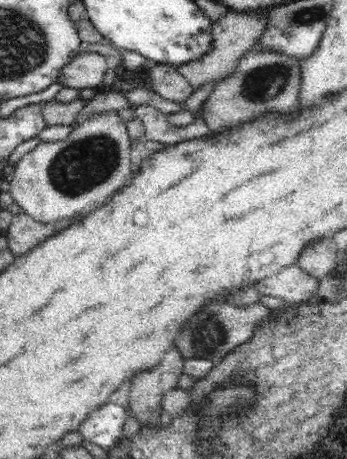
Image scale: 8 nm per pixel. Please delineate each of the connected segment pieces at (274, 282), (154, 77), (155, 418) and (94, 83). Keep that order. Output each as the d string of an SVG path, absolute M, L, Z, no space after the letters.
M288 268L274 278L268 278L266 282L258 284L258 292L264 296L282 298L287 305L298 305L308 302L318 290L318 280L310 278L300 268Z
M155 63L148 68L148 78L152 90L166 100L183 103L193 93L178 65Z
M170 348L156 368L140 372L132 379L127 410L141 429L160 428L162 402L166 394L177 389L179 376L184 373L183 360L178 349Z
M84 53L60 68L56 82L63 87L101 88L102 80L110 63L99 53Z

